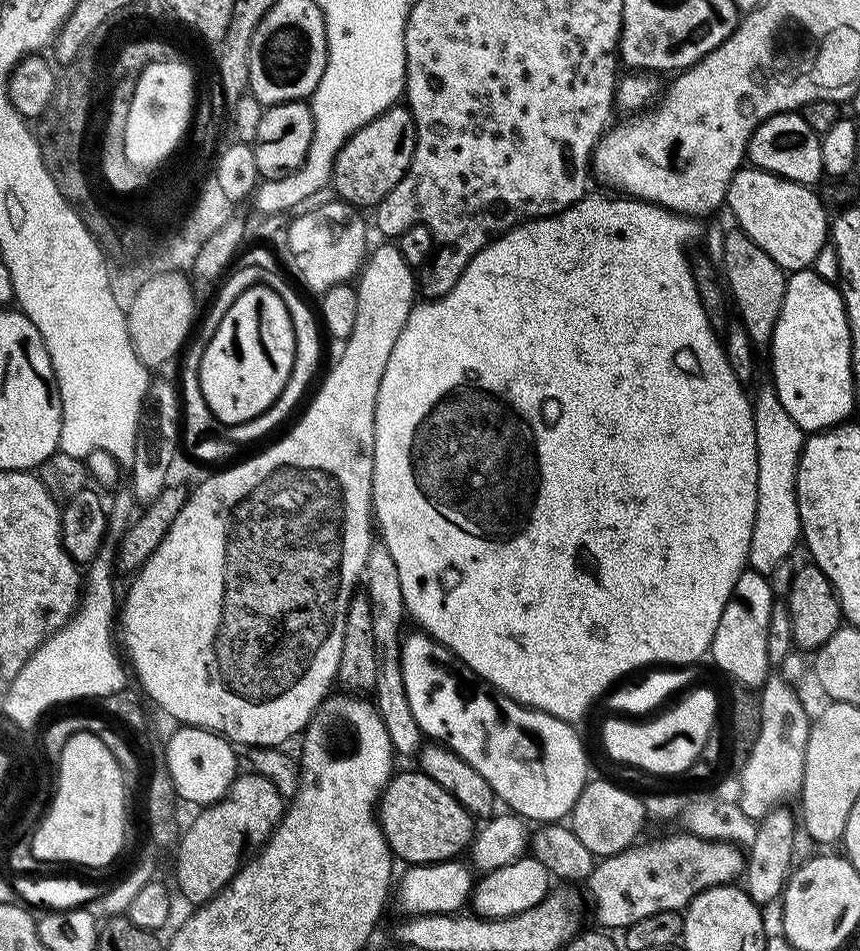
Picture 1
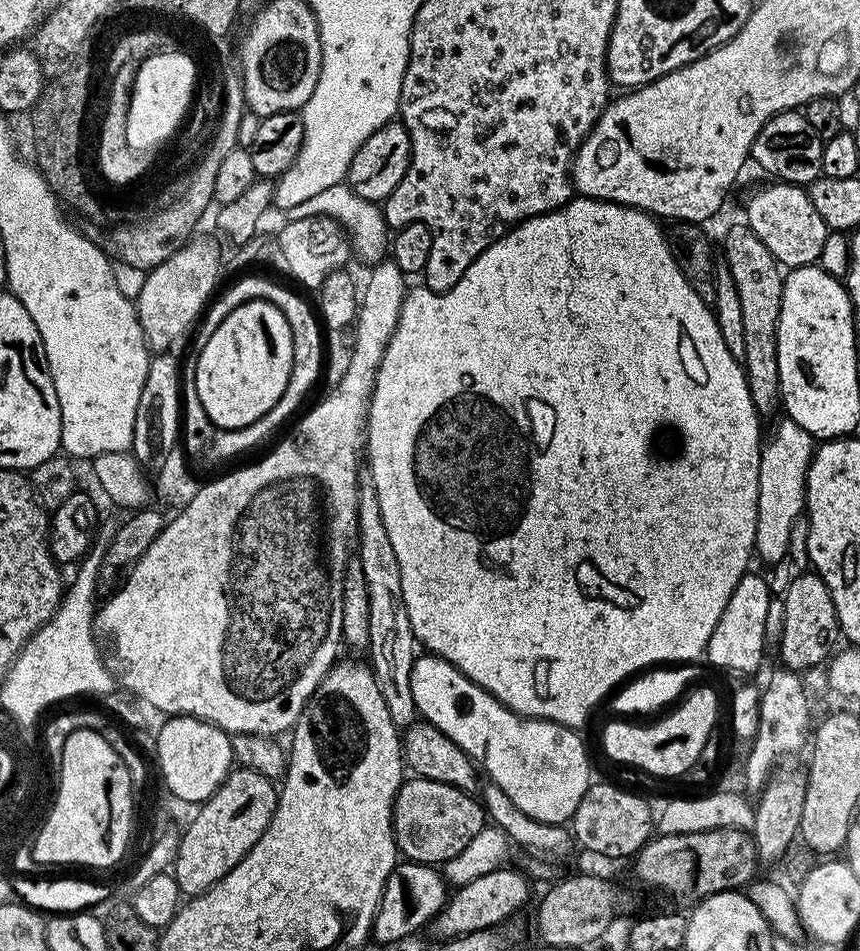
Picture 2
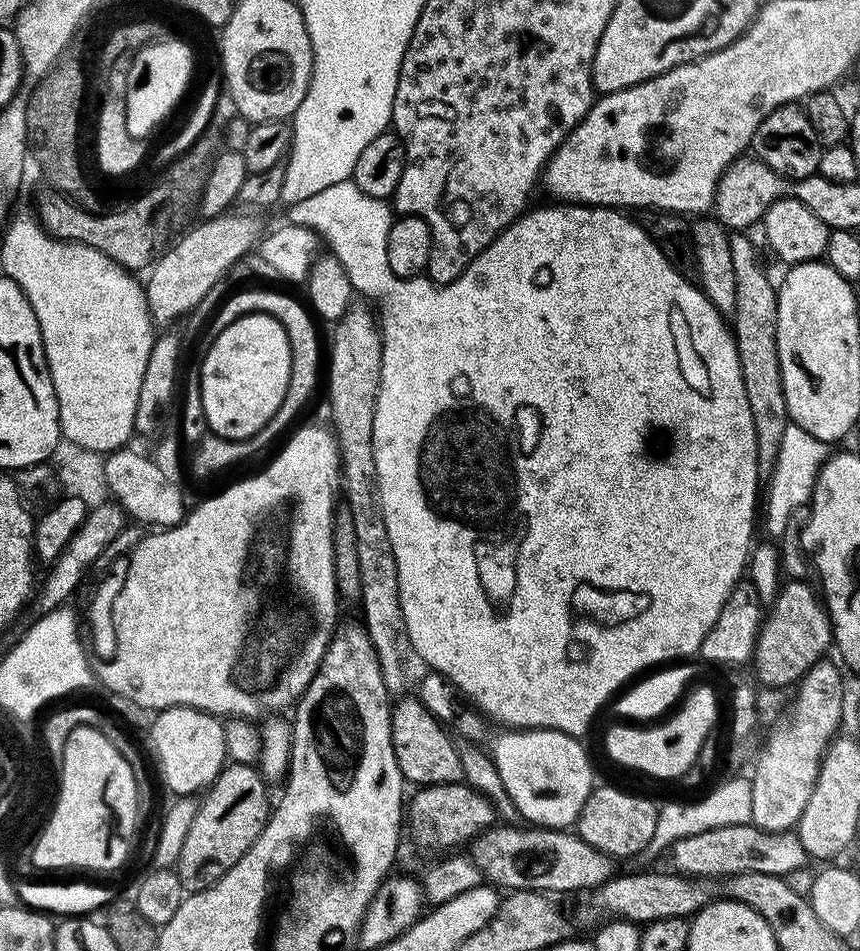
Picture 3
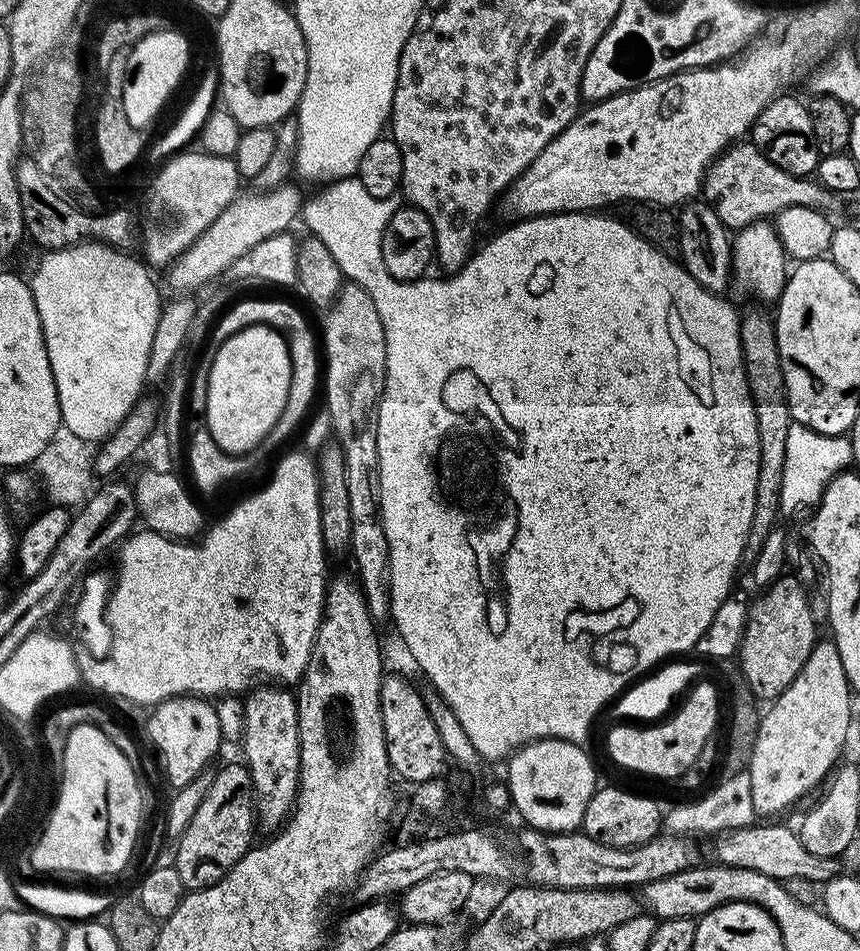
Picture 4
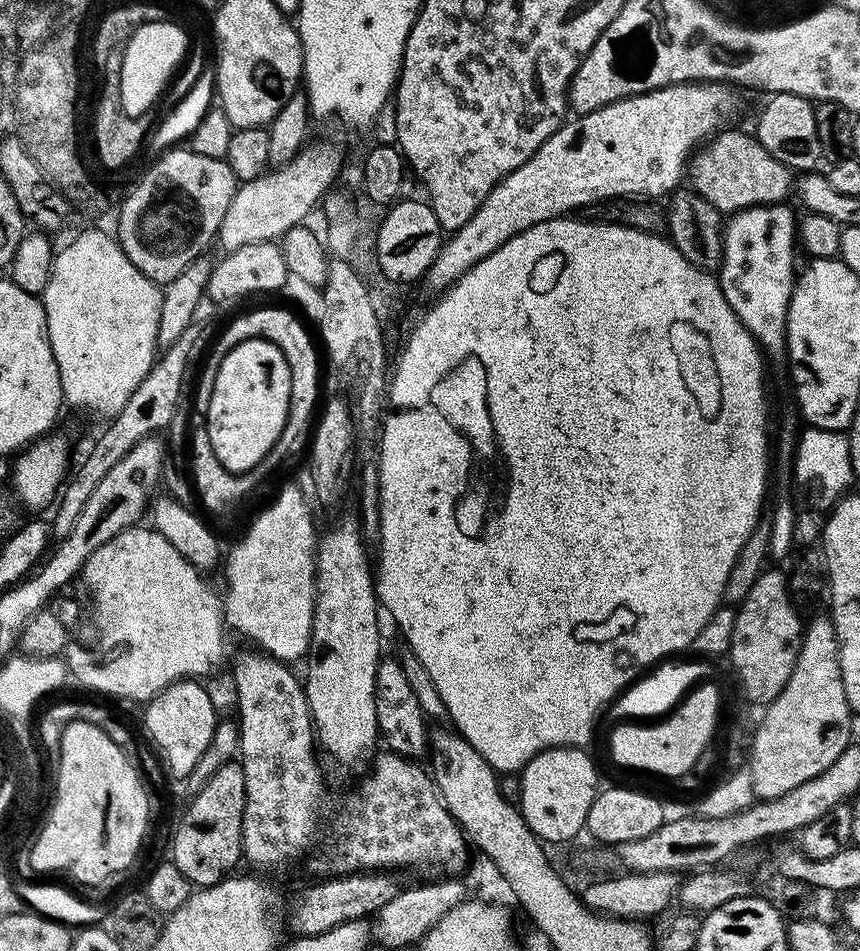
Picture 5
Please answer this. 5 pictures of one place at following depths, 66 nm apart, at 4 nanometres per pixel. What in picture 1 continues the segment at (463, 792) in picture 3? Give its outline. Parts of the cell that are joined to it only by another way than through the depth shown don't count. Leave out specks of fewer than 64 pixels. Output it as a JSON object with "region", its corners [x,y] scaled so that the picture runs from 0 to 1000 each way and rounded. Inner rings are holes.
{"region":[[[487,810],[462,811],[457,815],[456,819],[451,821],[451,825],[447,828],[447,833],[440,842],[440,861],[442,872],[457,901],[462,905],[471,904],[469,907],[474,911],[512,909],[515,904],[531,903],[536,899],[534,896],[538,892],[541,895],[548,889],[551,878],[551,860],[540,851],[537,843],[533,843],[533,839],[528,839],[528,835],[514,831],[514,826],[509,826],[509,822],[505,822],[505,818],[500,818],[494,812]]]}

